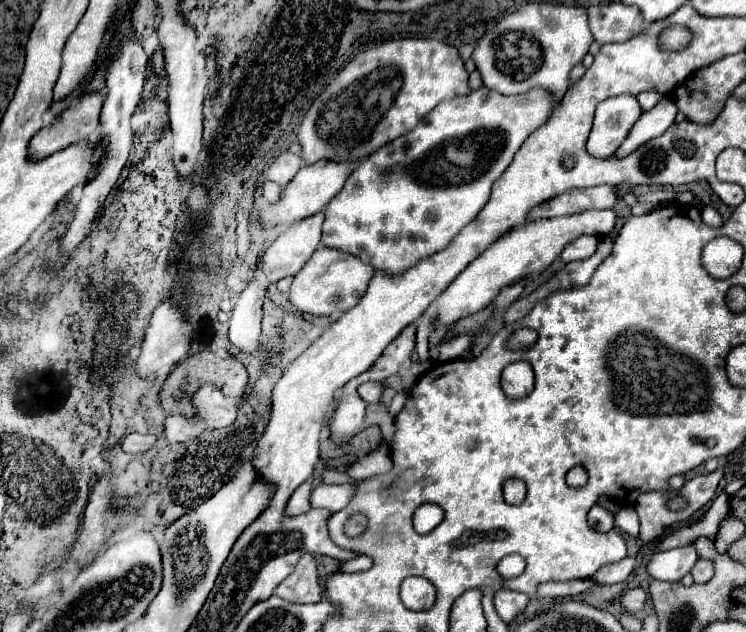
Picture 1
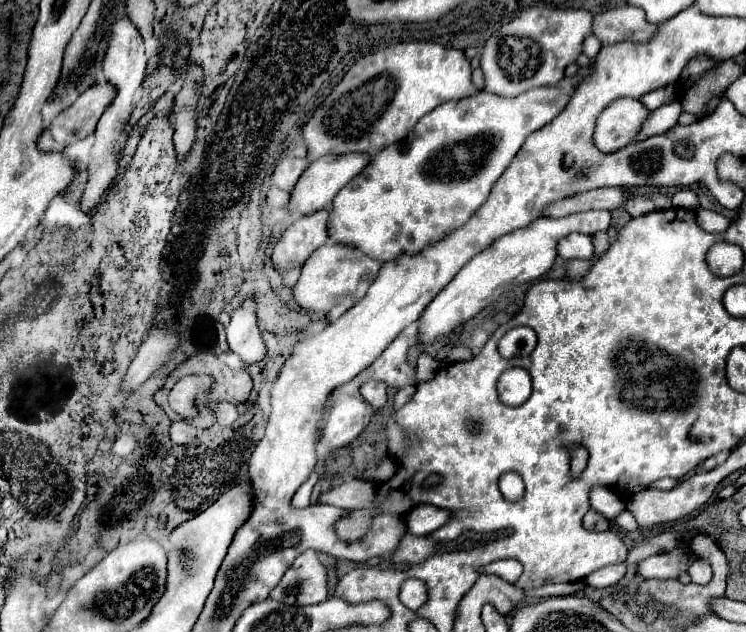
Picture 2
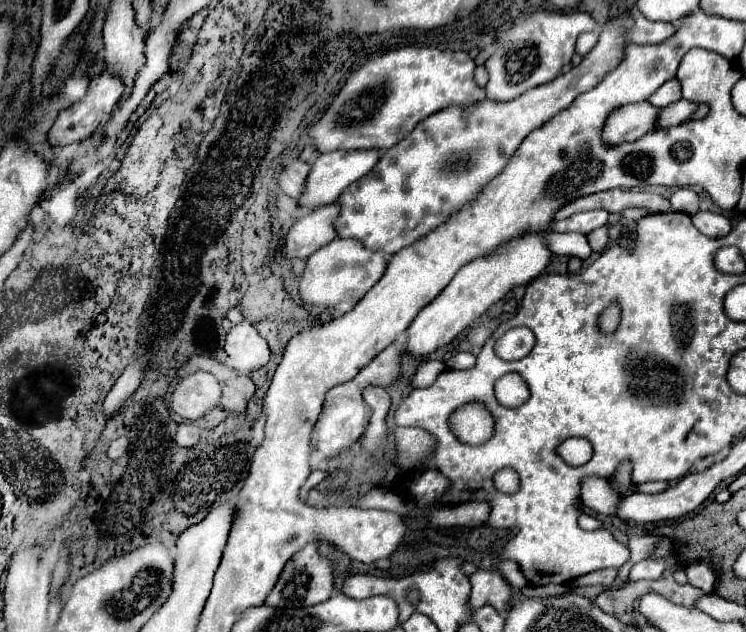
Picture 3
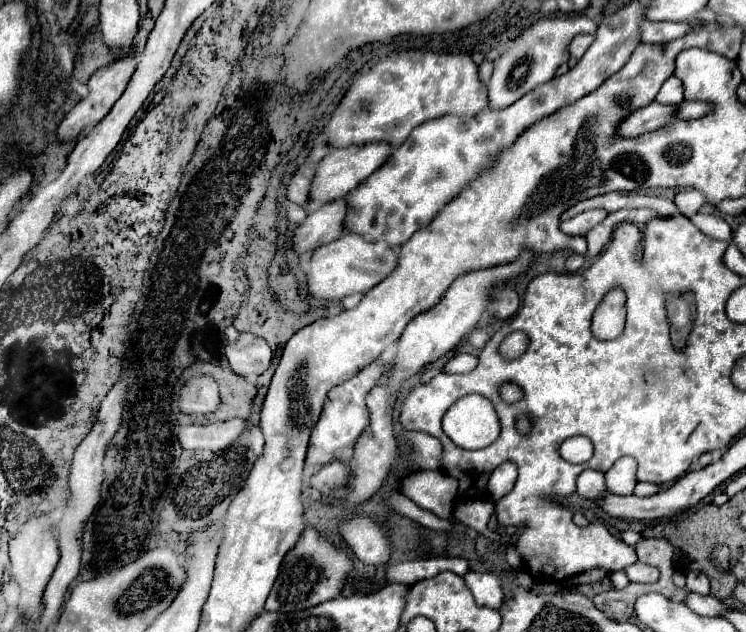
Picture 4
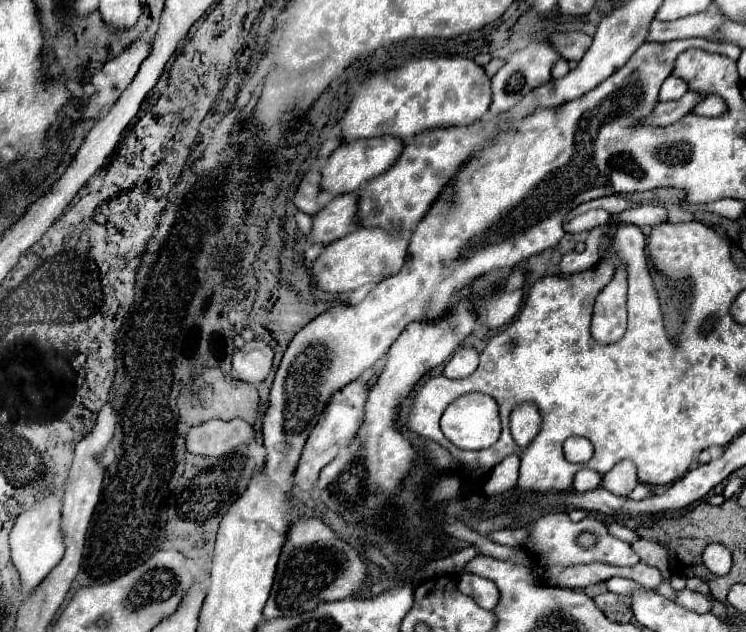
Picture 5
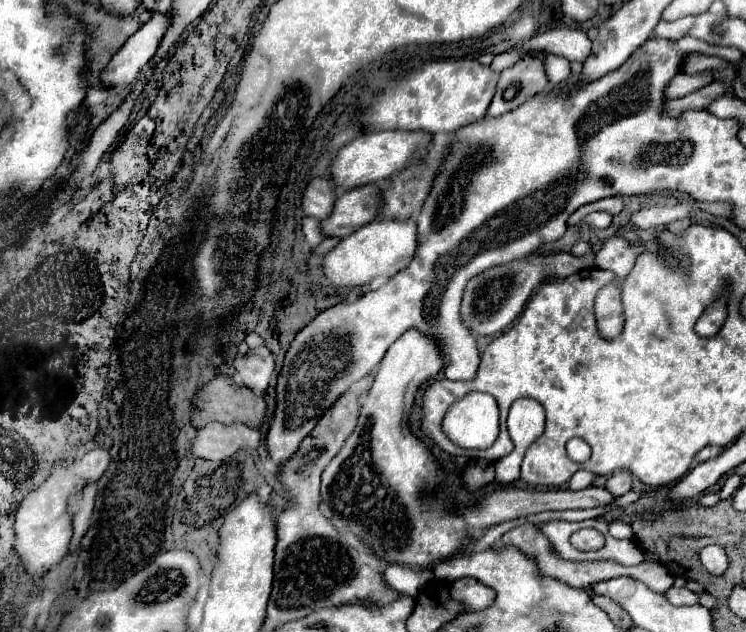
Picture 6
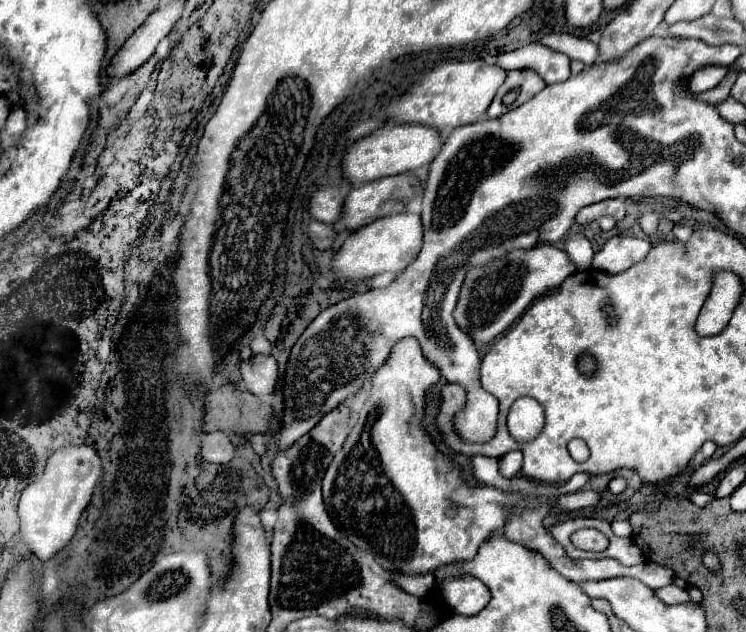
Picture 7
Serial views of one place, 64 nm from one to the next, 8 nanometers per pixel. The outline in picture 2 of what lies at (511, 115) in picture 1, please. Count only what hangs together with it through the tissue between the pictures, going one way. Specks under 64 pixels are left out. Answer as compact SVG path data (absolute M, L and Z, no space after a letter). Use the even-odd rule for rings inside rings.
M592 66L582 68L578 76L564 78L560 84L556 84L556 88L540 86L514 98L502 98L480 90L470 98L448 100L448 104L440 104L440 108L434 108L428 116L424 116L424 120L420 120L414 132L410 132L404 140L384 148L374 158L370 158L368 168L364 168L360 176L352 178L342 188L342 192L336 194L326 224L330 240L334 244L354 246L374 260L392 262L402 254L418 254L426 246L432 246L448 236L448 232L464 226L470 216L486 202L492 184L508 168L524 140L564 110L568 96L580 84L580 80L588 76L590 70Z

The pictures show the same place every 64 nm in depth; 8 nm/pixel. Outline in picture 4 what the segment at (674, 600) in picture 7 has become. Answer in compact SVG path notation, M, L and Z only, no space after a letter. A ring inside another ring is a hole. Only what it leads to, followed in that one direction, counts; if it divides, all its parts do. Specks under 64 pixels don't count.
M692 592L686 598L686 606L692 608L700 616L724 616L726 612L730 612L730 608L722 600L716 600L712 594L702 596L702 594Z

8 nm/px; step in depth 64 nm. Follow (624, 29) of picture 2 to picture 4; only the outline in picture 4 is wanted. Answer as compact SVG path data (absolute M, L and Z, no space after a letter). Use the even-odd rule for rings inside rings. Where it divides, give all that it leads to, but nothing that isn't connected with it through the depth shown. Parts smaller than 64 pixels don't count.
M640 20L640 42L648 44L664 44L674 38L684 36L690 32L694 26L692 22L650 22L650 20Z

